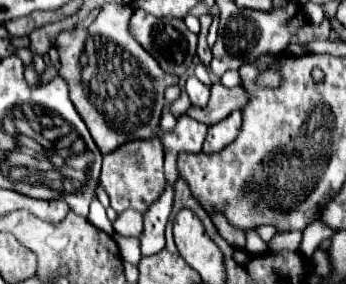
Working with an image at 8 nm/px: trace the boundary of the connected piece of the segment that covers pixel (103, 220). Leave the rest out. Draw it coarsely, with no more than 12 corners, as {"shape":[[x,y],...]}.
{"shape":[[97,198],[91,202],[89,218],[107,234],[115,232],[105,208]]}

